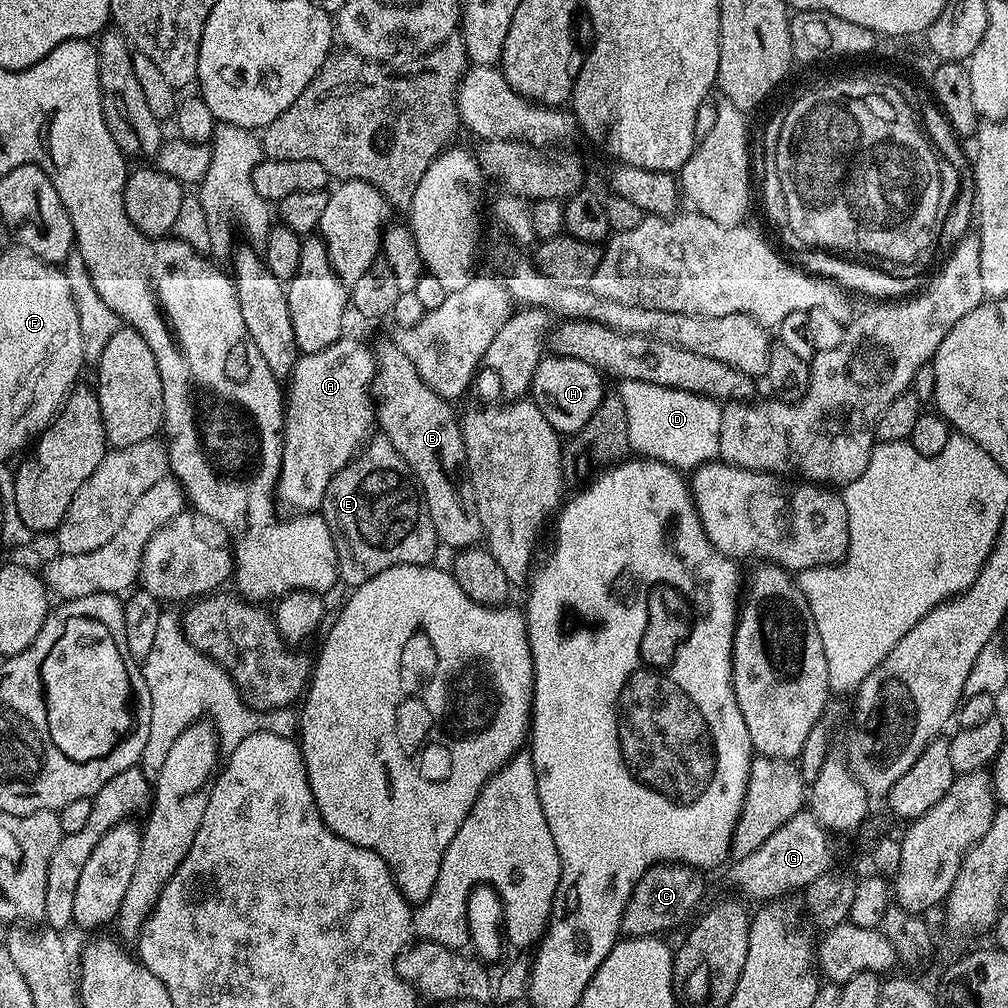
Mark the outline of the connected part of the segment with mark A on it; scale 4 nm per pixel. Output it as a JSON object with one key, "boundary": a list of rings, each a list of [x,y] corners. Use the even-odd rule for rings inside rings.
{"boundary":[[[341,338],[335,340],[330,346],[326,346],[326,350],[318,350],[317,352],[303,353],[297,359],[296,365],[292,367],[291,376],[286,380],[286,395],[284,398],[284,445],[282,446],[282,454],[280,455],[280,477],[276,483],[275,499],[280,500],[286,507],[292,508],[296,514],[312,514],[323,505],[324,495],[326,494],[326,486],[330,486],[330,478],[334,474],[338,474],[338,470],[342,470],[351,462],[352,457],[360,451],[362,445],[373,435],[374,429],[374,401],[372,398],[372,379],[376,377],[376,358],[371,347],[367,348],[360,340],[348,340],[349,338]]]}

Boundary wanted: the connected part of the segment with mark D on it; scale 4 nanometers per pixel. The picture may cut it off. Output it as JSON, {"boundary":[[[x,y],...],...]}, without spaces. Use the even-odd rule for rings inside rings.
{"boundary":[[[641,380],[623,381],[618,391],[626,402],[630,449],[637,457],[657,460],[677,470],[695,470],[719,457],[721,405],[717,401]]]}

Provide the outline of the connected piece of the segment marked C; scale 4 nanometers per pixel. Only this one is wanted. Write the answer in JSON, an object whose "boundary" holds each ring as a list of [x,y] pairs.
{"boundary":[[[679,862],[656,864],[647,868],[642,878],[638,878],[624,907],[620,919],[621,933],[625,937],[660,936],[667,928],[682,923],[692,911],[697,911],[696,906],[704,896],[704,880],[700,876],[703,875],[697,869]]]}

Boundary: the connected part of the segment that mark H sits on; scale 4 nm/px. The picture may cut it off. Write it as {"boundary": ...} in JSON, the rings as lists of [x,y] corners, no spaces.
{"boundary":[[[545,355],[534,370],[534,378],[530,389],[530,399],[536,403],[538,410],[561,434],[575,434],[590,422],[590,414],[598,410],[598,402],[606,394],[605,377],[600,375],[594,366],[586,366],[586,362],[578,362],[578,358]]]}

